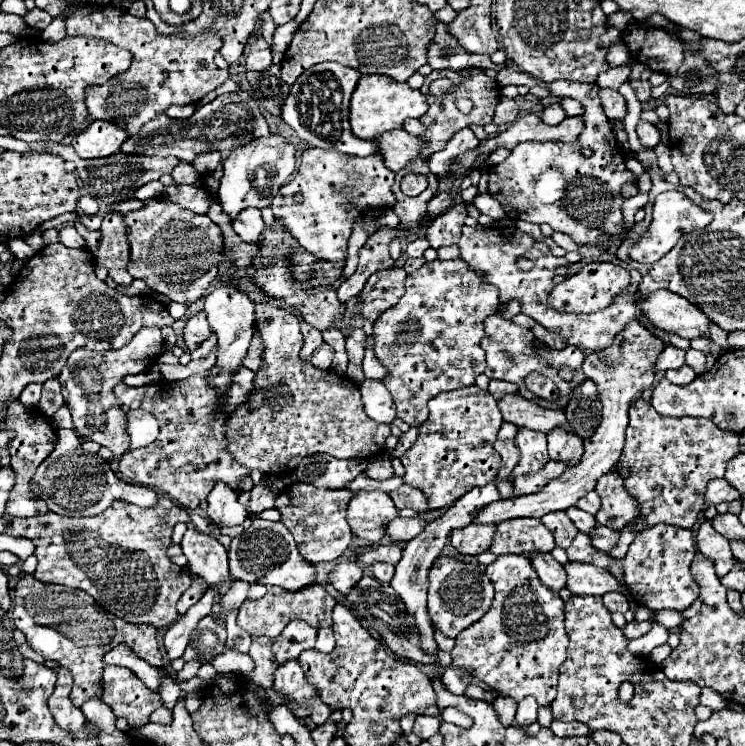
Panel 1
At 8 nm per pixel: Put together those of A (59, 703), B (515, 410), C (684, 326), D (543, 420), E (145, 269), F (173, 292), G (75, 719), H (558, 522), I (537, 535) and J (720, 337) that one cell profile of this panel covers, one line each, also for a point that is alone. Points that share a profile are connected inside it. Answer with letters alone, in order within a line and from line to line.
A G
B D
C
E F
H
I
J

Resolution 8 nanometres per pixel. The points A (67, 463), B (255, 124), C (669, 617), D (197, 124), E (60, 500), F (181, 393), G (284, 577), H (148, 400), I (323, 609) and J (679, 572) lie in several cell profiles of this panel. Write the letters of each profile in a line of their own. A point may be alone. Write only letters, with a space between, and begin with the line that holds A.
A E
B D
C
F H
G
I
J

